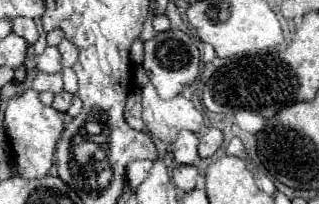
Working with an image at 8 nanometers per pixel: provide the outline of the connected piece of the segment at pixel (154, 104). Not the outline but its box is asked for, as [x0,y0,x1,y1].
[142,83,204,143]

